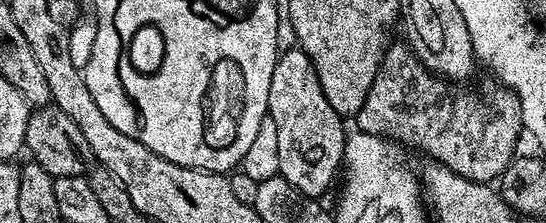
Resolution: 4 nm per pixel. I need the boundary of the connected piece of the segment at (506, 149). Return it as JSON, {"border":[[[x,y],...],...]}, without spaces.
{"border":[[[398,42],[391,43],[368,90],[368,98],[358,111],[357,131],[389,138],[391,141],[403,140],[404,143],[419,148],[424,155],[430,156],[426,158],[433,163],[442,164],[448,170],[460,174],[460,178],[475,180],[478,184],[497,181],[515,158],[514,147],[518,144],[518,135],[523,135],[524,132],[518,95],[505,86],[498,86],[495,92],[487,94],[486,104],[478,104],[476,97],[469,96],[466,92],[452,92],[448,87],[450,86],[445,79],[439,78],[425,63],[421,64],[414,57],[412,49],[405,48]]]}

